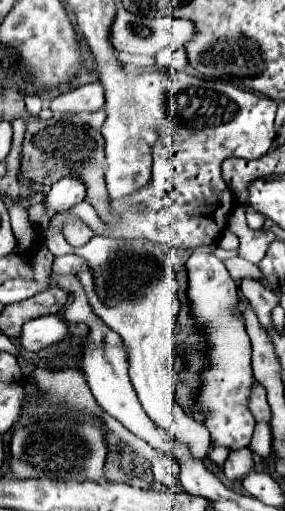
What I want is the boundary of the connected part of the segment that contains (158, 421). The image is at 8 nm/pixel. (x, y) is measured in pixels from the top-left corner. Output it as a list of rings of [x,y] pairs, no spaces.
[[[81,271],[77,274],[78,279],[81,281],[85,293],[88,297],[93,311],[113,329],[121,335],[125,347],[127,347],[127,355],[129,355],[129,379],[137,391],[137,397],[141,401],[141,407],[147,411],[149,419],[163,431],[167,431],[177,443],[183,443],[189,447],[193,459],[205,459],[207,451],[209,451],[209,431],[203,427],[201,421],[193,419],[191,415],[185,413],[185,409],[179,405],[179,399],[177,397],[187,397],[187,387],[185,387],[185,375],[187,371],[183,373],[175,373],[171,369],[171,353],[175,349],[175,339],[173,339],[173,331],[175,331],[175,319],[177,319],[177,311],[179,311],[179,299],[177,299],[177,281],[173,277],[167,277],[165,281],[161,281],[159,285],[155,285],[147,295],[143,295],[141,299],[137,301],[125,301],[121,303],[119,307],[105,307],[98,298],[95,286],[93,282],[93,276],[90,271]]]

